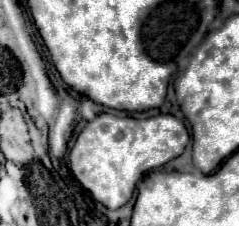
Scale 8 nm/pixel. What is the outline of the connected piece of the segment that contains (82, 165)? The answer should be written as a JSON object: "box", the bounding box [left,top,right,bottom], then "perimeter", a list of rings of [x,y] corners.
{"box":[69,113,187,209],"perimeter":[[[101,113],[79,133],[69,153],[69,165],[75,179],[93,195],[95,201],[103,203],[109,209],[119,209],[133,197],[137,181],[147,171],[159,169],[167,161],[179,157],[187,143],[187,127],[173,115],[133,119]]]}

